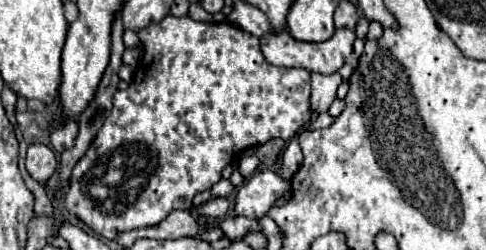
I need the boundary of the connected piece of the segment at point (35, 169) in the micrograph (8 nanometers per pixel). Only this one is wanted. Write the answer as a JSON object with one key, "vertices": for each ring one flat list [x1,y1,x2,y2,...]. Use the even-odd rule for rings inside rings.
{"vertices":[[33,143,27,149,25,167,27,167,29,175,35,181,45,183,55,173,55,169,57,169,57,159,55,159,53,149,47,147,47,145,43,145,43,143]]}

